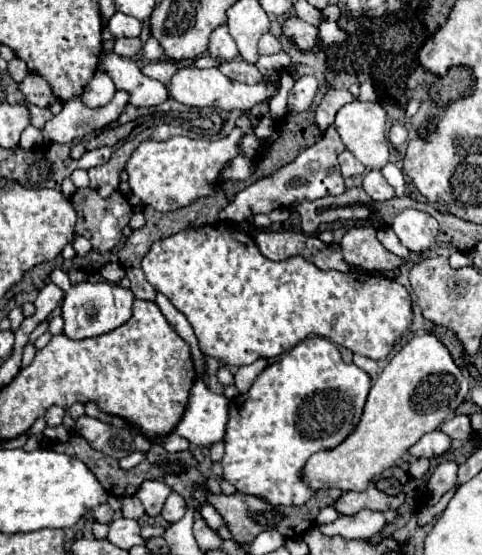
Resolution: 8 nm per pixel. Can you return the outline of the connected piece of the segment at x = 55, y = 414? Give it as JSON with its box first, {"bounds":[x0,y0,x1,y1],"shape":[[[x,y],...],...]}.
{"bounds":[44,405,64,427],"shape":[[[52,405],[52,407],[46,411],[46,415],[44,415],[44,419],[46,419],[46,423],[48,423],[50,427],[60,425],[60,423],[62,423],[62,417],[64,417],[64,409],[58,407],[58,405]]]}

